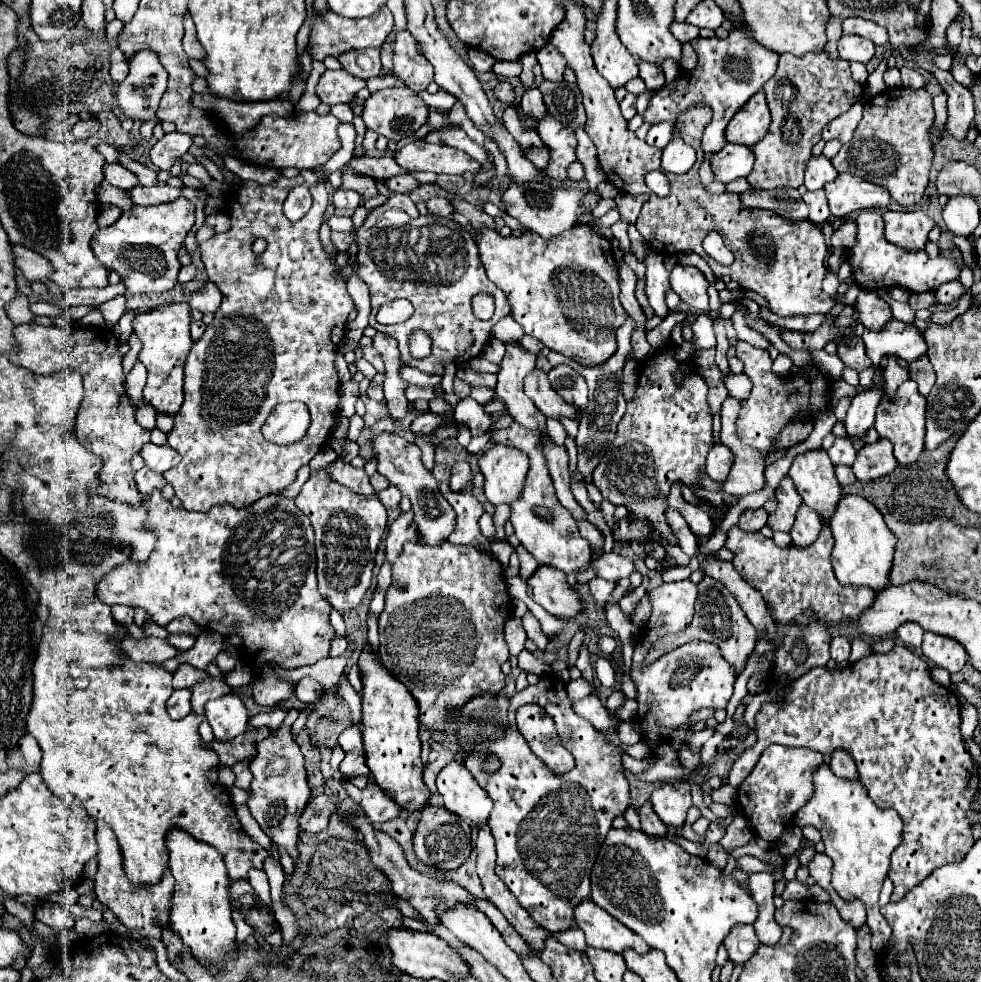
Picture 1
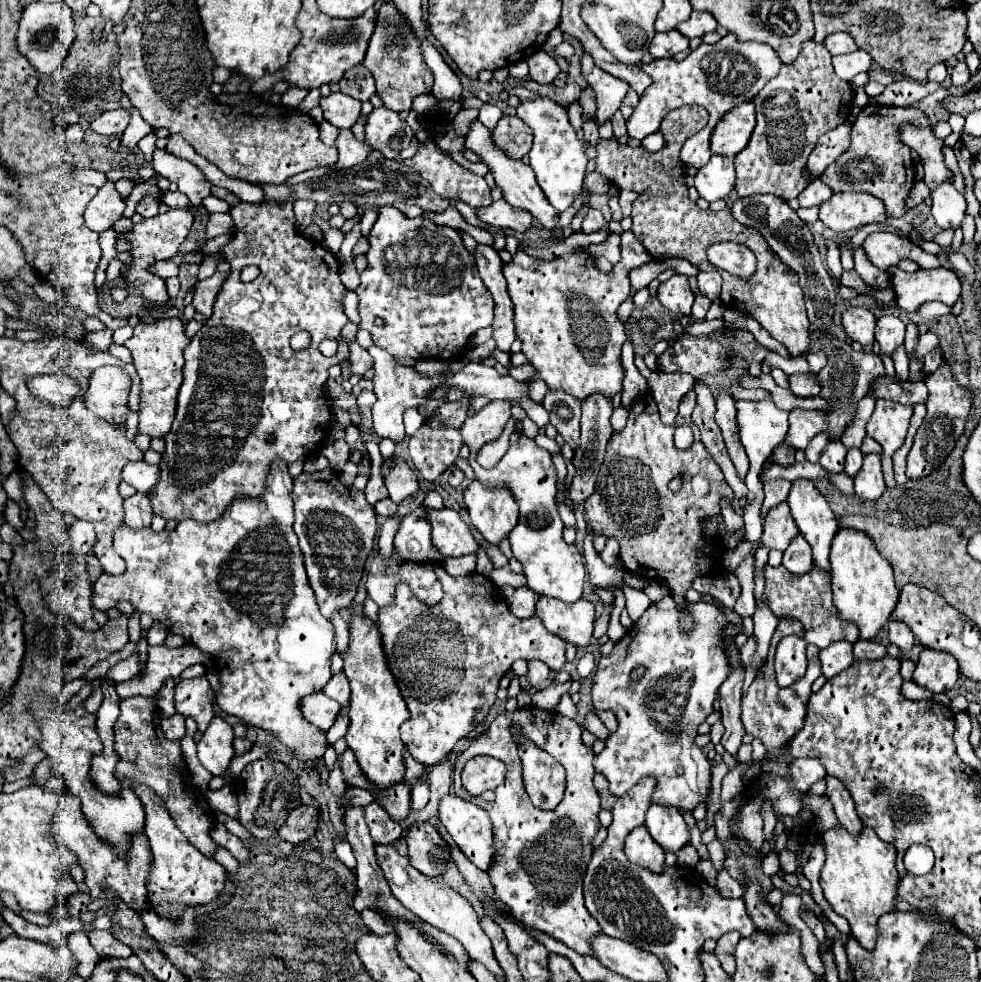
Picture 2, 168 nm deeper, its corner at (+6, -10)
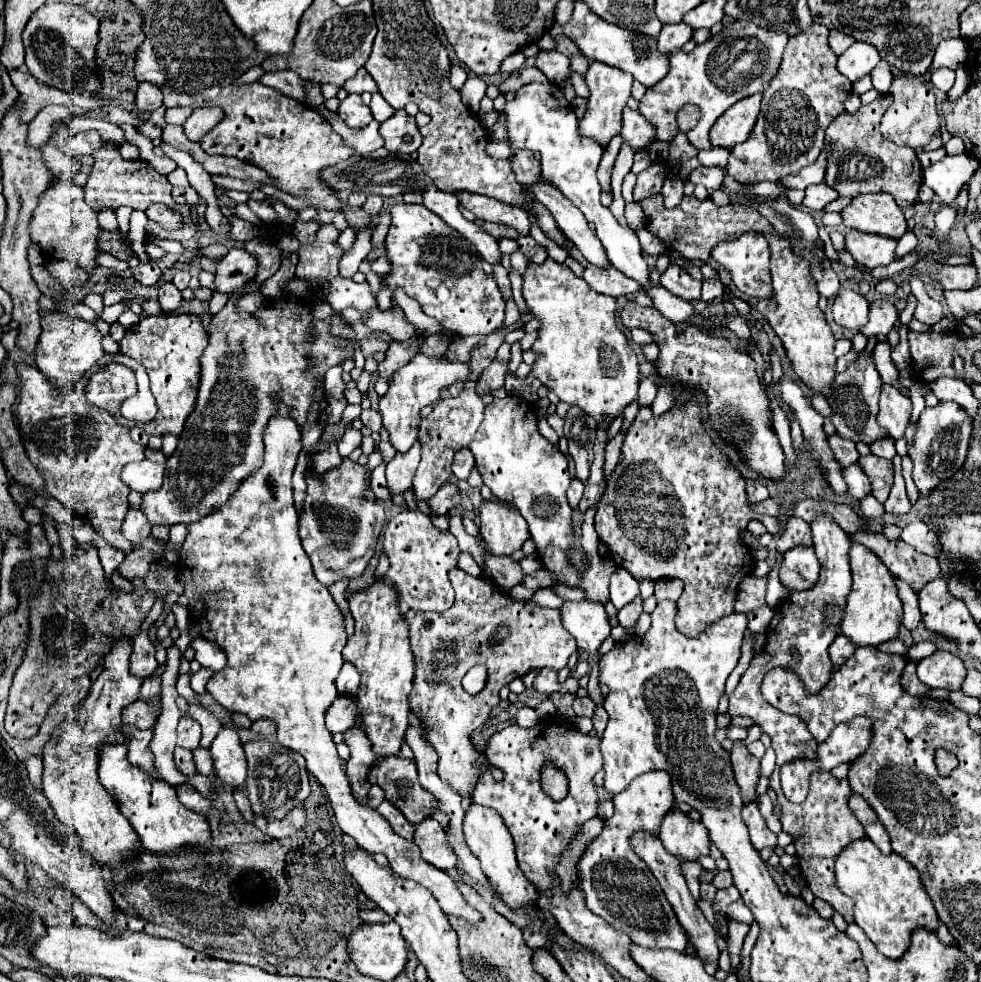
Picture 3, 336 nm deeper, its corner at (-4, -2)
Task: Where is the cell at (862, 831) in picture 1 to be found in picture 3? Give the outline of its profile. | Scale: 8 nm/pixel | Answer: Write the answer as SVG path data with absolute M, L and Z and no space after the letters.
M859 838L851 842L839 854L835 862L835 880L839 890L855 900L855 922L863 928L863 932L877 946L877 950L887 958L899 958L909 948L911 932L915 928L923 926L927 930L937 930L937 912L921 886L917 870L901 854L881 854L881 850L869 838Z

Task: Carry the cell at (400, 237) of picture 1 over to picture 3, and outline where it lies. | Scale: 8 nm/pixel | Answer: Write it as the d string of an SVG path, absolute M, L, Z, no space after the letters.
M399 202L391 206L391 228L385 238L385 250L391 264L389 274L383 276L381 288L385 290L403 290L411 298L419 300L423 312L435 318L443 330L457 336L473 336L473 334L489 334L503 324L505 318L505 302L499 294L499 286L495 286L493 270L475 254L467 238L463 238L457 230L447 226L437 214L431 214L423 204L405 204Z

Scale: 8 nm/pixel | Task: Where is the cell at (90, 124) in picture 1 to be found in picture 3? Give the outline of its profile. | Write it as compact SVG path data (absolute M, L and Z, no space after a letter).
M143 82L139 84L137 88L137 94L135 94L135 110L137 112L143 112L143 114L151 114L153 110L157 110L161 104L163 104L163 94L157 86L149 84L149 82Z

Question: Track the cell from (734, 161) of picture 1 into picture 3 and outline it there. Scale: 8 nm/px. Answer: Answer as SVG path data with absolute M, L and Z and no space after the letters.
M699 166L689 174L689 180L693 184L703 184L705 188L723 188L723 180L725 180L725 168L721 166Z

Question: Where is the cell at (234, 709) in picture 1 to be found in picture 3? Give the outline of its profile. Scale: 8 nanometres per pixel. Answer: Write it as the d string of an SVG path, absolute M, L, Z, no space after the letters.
M225 726L213 740L209 752L221 782L231 784L233 788L243 788L247 776L247 758L243 754L239 734L233 728Z

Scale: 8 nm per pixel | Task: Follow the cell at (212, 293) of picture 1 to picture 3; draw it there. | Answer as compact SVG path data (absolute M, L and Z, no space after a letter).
M231 248L225 258L219 260L217 270L215 270L215 288L217 292L231 294L237 288L243 288L247 282L255 278L257 272L257 260L241 250L241 248Z

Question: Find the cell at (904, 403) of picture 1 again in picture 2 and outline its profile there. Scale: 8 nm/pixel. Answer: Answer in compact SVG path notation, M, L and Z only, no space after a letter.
M879 398L871 418L867 420L867 436L871 436L883 446L883 478L887 488L895 486L891 456L905 442L911 414L913 414L911 406Z

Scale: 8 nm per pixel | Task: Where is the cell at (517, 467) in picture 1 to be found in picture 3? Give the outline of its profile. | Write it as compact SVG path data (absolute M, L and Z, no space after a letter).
M483 500L479 506L481 520L481 538L487 542L487 548L501 556L509 556L519 550L521 544L529 538L527 522L521 518L519 510L509 508L507 504L495 500Z

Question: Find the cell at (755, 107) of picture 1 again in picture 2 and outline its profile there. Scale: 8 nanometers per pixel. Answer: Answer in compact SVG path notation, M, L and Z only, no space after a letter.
M743 102L735 110L725 112L725 118L717 122L711 134L711 152L733 158L733 154L739 154L747 146L753 126L755 126L753 102Z

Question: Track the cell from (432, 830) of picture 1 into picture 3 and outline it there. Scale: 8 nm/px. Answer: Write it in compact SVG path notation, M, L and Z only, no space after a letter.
M425 818L417 828L415 828L415 838L413 842L419 846L421 850L421 858L433 866L437 866L439 870L451 870L455 868L457 856L451 850L445 830L441 828L441 824L433 818Z

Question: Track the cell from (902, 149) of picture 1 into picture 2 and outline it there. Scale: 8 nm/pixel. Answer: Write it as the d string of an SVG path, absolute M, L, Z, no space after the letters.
M869 102L865 108L861 108L855 122L851 124L849 148L833 164L829 164L825 168L825 172L821 174L821 180L833 192L867 192L867 194L873 194L875 198L883 200L883 204L887 208L887 216L895 216L895 218L903 216L905 214L905 198L915 184L915 168L913 168L913 160L911 160L911 150L905 144L901 144L899 134L897 134L901 122L915 122L917 126L929 124L927 116L917 108L899 108L899 106L883 106L883 104Z

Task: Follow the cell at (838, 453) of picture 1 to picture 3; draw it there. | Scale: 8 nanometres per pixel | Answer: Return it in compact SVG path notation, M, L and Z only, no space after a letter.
M833 434L833 436L829 436L829 446L831 446L839 466L849 466L859 460L859 452L855 448L855 442L851 442L851 440L845 440L845 438Z

